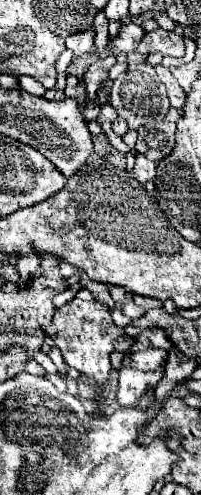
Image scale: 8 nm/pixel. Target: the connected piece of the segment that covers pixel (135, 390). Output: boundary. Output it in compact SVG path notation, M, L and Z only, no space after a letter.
M122 366L116 402L120 406L126 406L126 408L138 406L138 398L144 394L146 386L150 386L150 384L156 386L162 376L164 376L164 370L142 372L142 370L136 370L136 368L130 368L130 366Z

